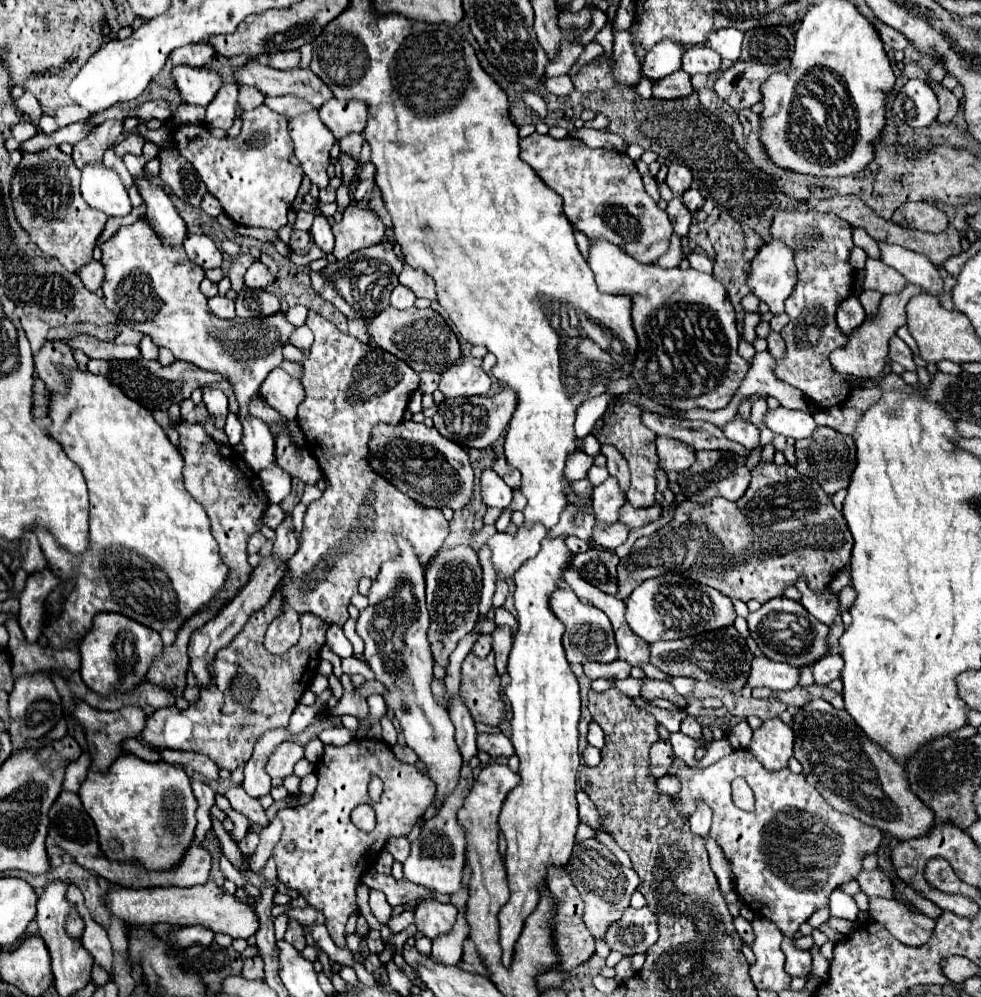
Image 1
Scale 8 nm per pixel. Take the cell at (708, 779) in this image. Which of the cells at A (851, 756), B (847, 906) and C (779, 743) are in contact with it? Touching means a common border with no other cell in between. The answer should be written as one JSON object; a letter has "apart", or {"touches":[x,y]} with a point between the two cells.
{"A":{"touches":[835,808]},"B":{"touches":[830,895]},"C":{"touches":[762,763]}}

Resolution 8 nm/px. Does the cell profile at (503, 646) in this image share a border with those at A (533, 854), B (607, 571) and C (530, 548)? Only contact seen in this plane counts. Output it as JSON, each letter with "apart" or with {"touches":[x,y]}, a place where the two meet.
{"A":{"touches":[508,656]},"B":"apart","C":"apart"}

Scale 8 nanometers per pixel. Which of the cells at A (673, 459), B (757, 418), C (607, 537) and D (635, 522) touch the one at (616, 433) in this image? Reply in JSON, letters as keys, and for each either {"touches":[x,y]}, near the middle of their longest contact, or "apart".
{"A":{"touches":[656,452]},"B":"apart","C":"apart","D":{"touches":[639,508]}}

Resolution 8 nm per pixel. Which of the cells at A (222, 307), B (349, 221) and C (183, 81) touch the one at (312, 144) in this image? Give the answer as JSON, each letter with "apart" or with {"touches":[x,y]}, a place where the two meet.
{"A":"apart","B":"apart","C":"apart"}

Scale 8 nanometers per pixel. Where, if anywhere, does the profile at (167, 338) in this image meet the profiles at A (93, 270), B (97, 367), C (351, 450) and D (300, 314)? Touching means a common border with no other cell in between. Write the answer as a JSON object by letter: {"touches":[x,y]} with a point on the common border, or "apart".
{"A":{"touches":[103,274]},"B":{"touches":[201,368]},"C":{"touches":[282,349]},"D":{"touches":[288,320]}}

